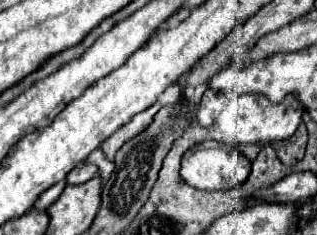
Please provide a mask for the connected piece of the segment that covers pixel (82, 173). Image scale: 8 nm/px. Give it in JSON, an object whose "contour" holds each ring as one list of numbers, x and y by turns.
{"contour":[[83,163,81,167,75,167,69,175,67,175,67,183,69,185,81,185,81,183,87,183,89,179,93,179,97,173,97,167,91,165,91,163]]}

